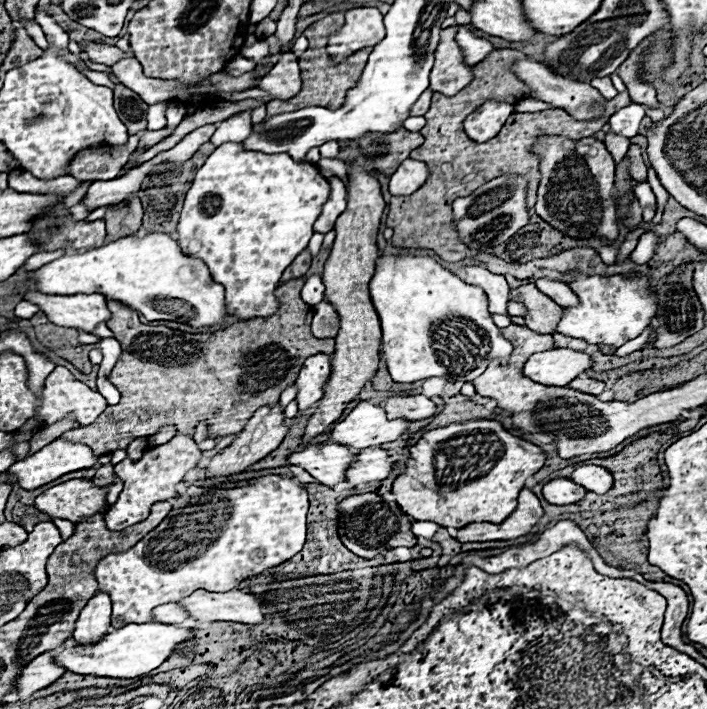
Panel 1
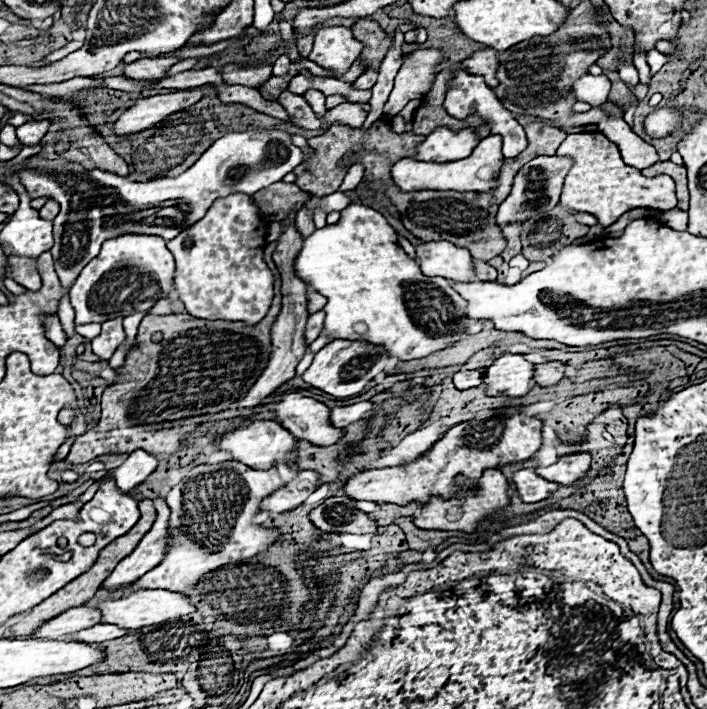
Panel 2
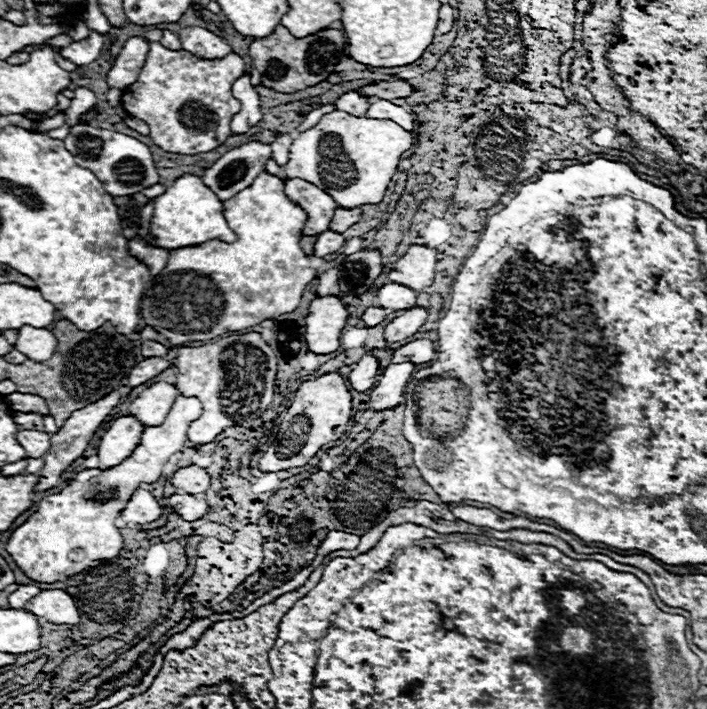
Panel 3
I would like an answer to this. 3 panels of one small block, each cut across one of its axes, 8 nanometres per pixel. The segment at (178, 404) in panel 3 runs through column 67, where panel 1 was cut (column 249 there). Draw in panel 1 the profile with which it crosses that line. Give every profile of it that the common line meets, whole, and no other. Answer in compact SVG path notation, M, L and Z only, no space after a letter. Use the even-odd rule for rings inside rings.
M306 471L292 478L266 474L246 488L218 490L190 486L186 496L174 498L168 518L162 520L156 530L146 534L146 538L126 552L106 554L94 568L94 576L100 582L98 590L112 598L112 626L118 628L130 622L148 622L154 618L152 610L156 606L178 602L200 588L210 592L234 590L242 580L254 578L298 554L306 540L308 514L308 494L300 488L299 482L309 484L316 480Z

